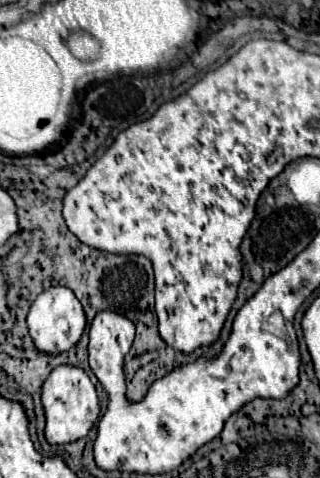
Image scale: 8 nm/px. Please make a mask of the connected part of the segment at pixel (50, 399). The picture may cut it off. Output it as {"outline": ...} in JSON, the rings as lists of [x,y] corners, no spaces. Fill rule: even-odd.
{"outline":[[[69,364],[57,366],[43,384],[41,400],[47,416],[45,438],[49,444],[67,444],[85,438],[87,432],[93,428],[95,420],[99,418],[97,390],[83,368],[75,368]]]}

